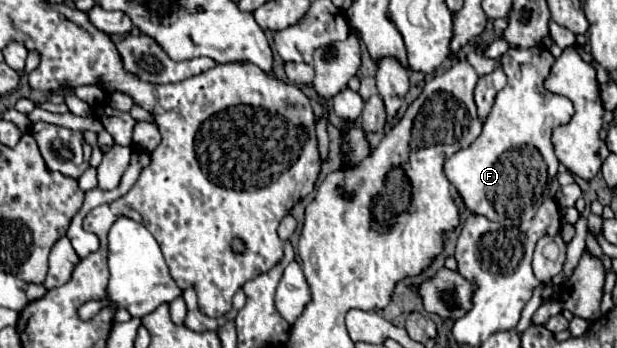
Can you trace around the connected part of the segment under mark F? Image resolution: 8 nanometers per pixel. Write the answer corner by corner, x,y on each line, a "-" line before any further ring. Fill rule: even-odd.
537,45
531,49
509,49
501,57
501,67
509,79
507,87
503,91
499,91
499,95
495,97
495,105
483,123
481,135
467,149
461,149
453,157
449,157
443,167
445,177
457,189
465,207
471,213
483,215
483,217
495,219
495,221
499,221
499,219
527,221
541,207
543,191
545,191
545,185
549,179
547,175
557,173
557,167
559,167
559,161
557,161
557,157
553,153
553,145
551,145
551,131
553,131
553,127
563,125
573,117
573,103
567,97
553,95
543,89
543,79
549,75
553,61
555,61
553,55
543,45

